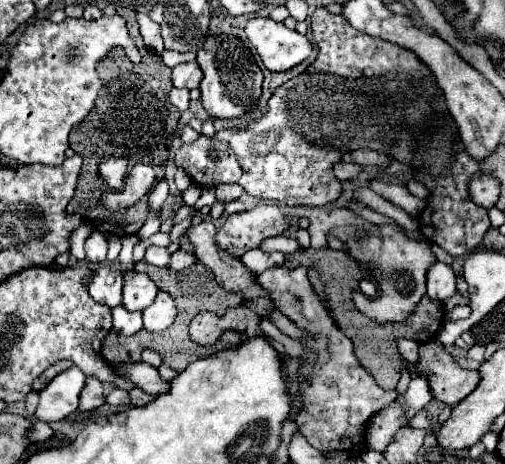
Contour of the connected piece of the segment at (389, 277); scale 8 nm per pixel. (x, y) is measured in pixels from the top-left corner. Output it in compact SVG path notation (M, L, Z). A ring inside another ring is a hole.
M395 225L387 227L373 227L363 239L349 241L349 255L359 259L367 265L373 275L367 275L373 279L379 287L377 299L367 299L363 293L353 293L353 301L361 313L365 313L369 319L385 323L385 321L403 321L407 313L413 311L413 307L421 301L427 289L427 271L437 261L427 241L415 241L403 235Z

